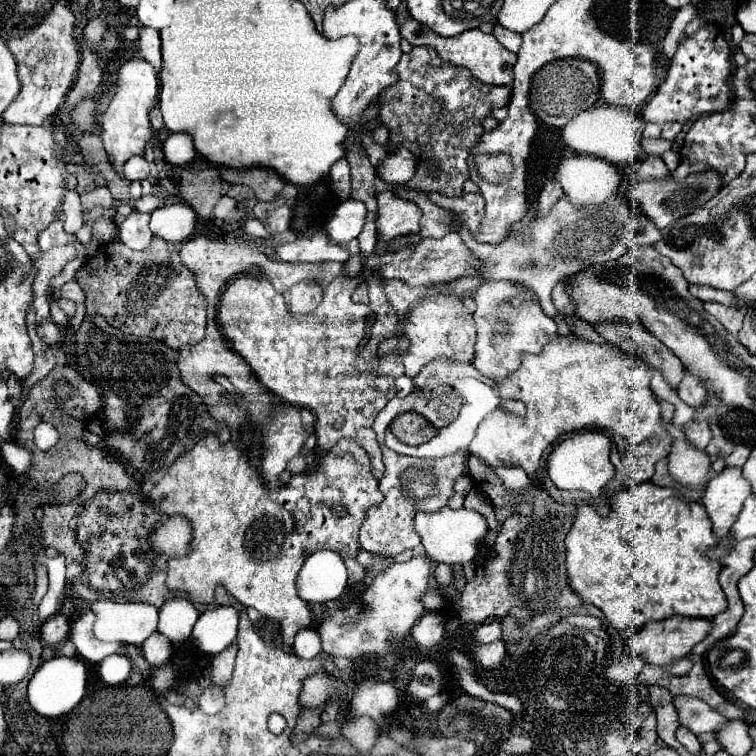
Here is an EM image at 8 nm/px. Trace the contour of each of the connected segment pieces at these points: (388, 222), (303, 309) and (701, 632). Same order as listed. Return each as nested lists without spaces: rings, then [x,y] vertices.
[[[382,191],[378,195],[376,227],[380,243],[376,247],[376,253],[384,253],[384,245],[392,237],[420,233],[420,217],[422,211],[416,203],[410,203],[402,197],[394,197],[394,193],[390,191]]]
[[[314,279],[300,281],[292,285],[288,293],[284,293],[284,299],[290,313],[310,313],[318,307],[322,299],[322,285]]]
[[[674,615],[670,619],[658,621],[658,623],[646,623],[628,643],[626,643],[626,653],[638,655],[646,663],[654,665],[670,665],[678,659],[684,659],[690,655],[694,645],[698,645],[712,629],[712,619],[698,619],[698,617],[682,617]]]

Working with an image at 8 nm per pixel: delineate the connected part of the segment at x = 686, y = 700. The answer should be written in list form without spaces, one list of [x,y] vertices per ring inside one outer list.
[[[676,697],[674,705],[678,707],[680,723],[684,727],[690,727],[694,735],[700,735],[704,731],[716,731],[718,727],[724,727],[726,723],[730,723],[728,717],[716,713],[710,705],[694,697]]]

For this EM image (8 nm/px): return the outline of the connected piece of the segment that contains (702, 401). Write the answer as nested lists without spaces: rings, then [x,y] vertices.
[[[684,375],[680,387],[678,387],[678,395],[684,403],[688,403],[694,409],[704,409],[708,403],[708,389],[698,381],[692,379],[692,375]]]

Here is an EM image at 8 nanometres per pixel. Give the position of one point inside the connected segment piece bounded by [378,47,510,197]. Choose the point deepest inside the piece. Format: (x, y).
(434, 111)

